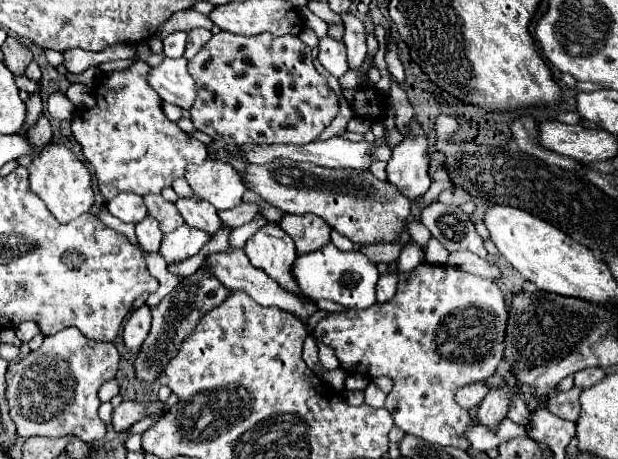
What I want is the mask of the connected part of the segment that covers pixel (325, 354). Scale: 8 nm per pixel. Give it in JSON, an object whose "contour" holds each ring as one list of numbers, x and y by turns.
{"contour":[[314,338,314,340,316,340,316,344,318,344,318,352,320,352,320,364,322,364,324,368,330,368,330,370,338,368,338,366,340,366,340,362,338,362,338,358,336,358,334,350,332,350,332,348,328,348,326,344,322,344,318,338]]}

